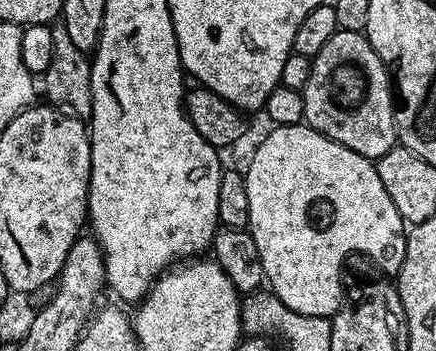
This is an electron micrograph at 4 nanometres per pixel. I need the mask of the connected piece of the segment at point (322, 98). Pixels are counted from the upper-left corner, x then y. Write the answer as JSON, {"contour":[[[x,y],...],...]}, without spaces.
{"contour":[[[337,29],[335,36],[331,36],[331,40],[327,40],[322,50],[311,59],[311,76],[307,76],[303,93],[304,125],[343,144],[343,148],[351,148],[351,152],[359,152],[359,156],[376,160],[391,152],[393,146],[398,145],[395,90],[391,85],[391,74],[375,52],[375,48],[371,48],[368,38],[362,31]]]}

